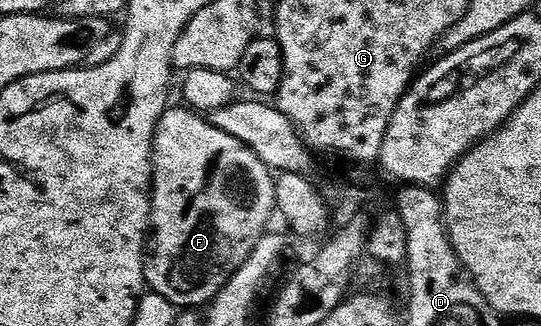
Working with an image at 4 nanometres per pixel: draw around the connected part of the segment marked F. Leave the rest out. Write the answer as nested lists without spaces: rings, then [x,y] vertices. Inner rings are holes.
[[[180,108],[181,110],[166,109],[164,116],[159,120],[157,131],[153,137],[153,185],[151,187],[151,238],[157,241],[157,247],[152,247],[151,253],[148,255],[145,263],[145,280],[148,289],[154,294],[163,296],[167,300],[171,300],[174,306],[178,308],[201,308],[213,301],[223,288],[223,284],[227,284],[227,280],[237,271],[243,264],[243,260],[247,260],[247,256],[251,256],[251,252],[255,248],[255,244],[266,233],[269,217],[275,214],[277,204],[277,188],[278,183],[275,181],[274,171],[267,168],[267,164],[263,164],[263,160],[259,160],[259,156],[255,156],[255,152],[251,152],[251,148],[247,148],[247,144],[243,144],[239,140],[235,140],[235,136],[229,136],[227,132],[221,132],[219,128],[212,126],[208,117],[202,116],[198,111],[188,108]]]

